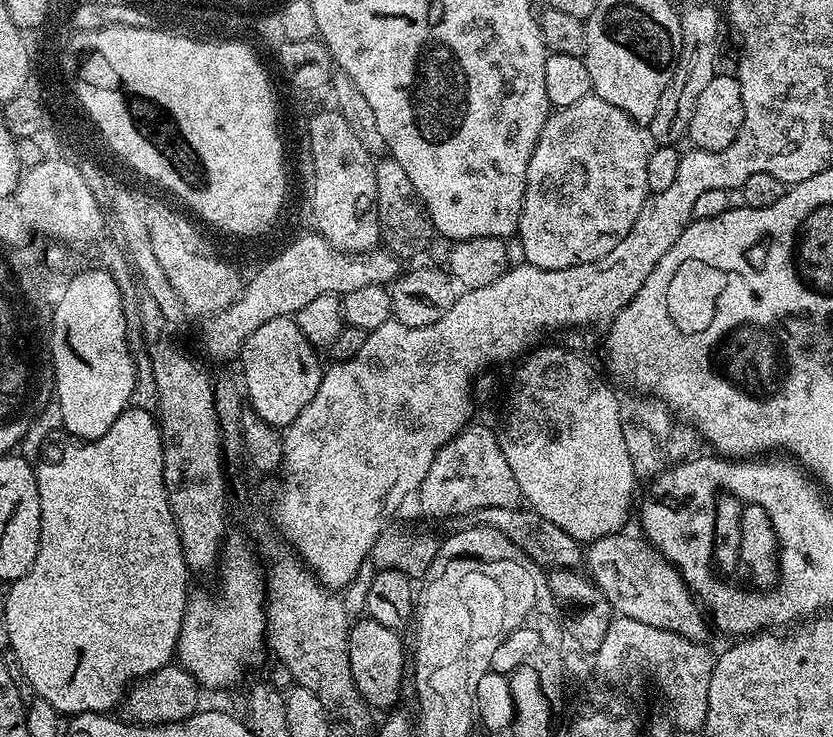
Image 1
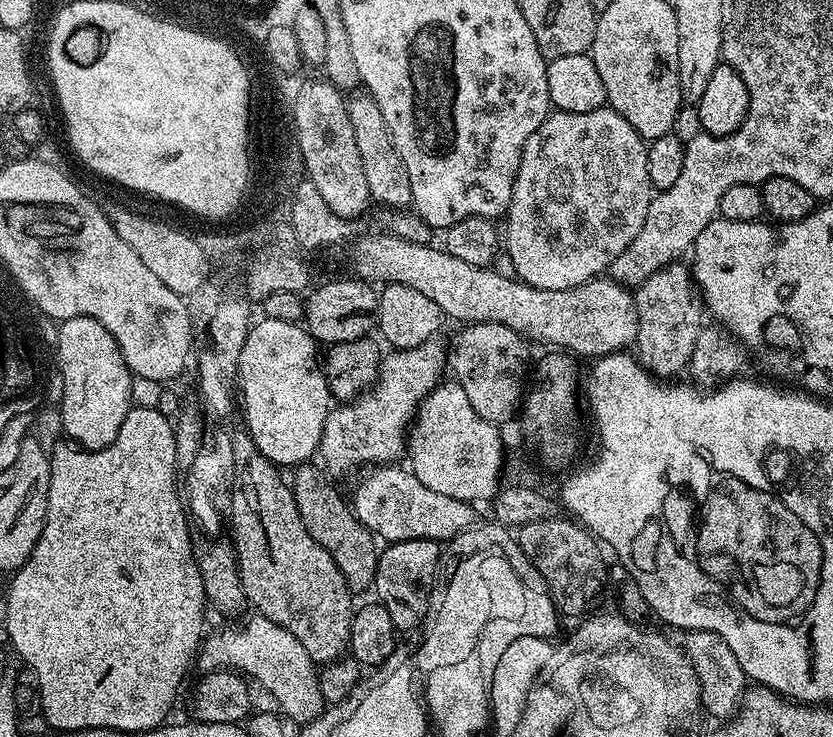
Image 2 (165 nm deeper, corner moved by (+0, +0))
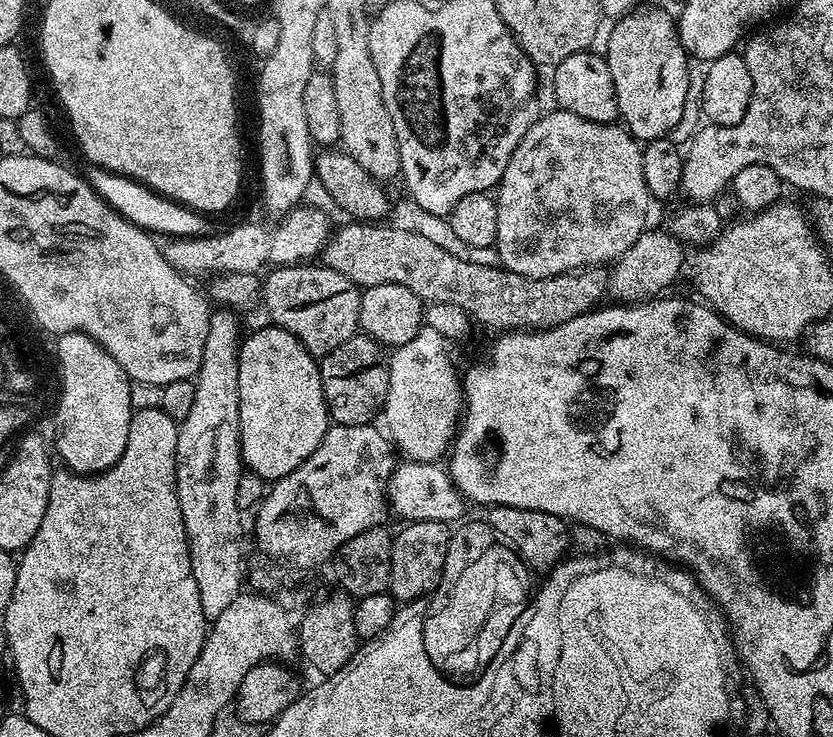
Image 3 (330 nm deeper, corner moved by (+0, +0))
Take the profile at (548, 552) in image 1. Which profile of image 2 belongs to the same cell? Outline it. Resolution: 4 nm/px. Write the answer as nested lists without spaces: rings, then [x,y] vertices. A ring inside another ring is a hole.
[[[400,466],[369,467],[363,473],[365,476],[357,482],[352,496],[350,495],[352,512],[371,530],[373,536],[384,542],[397,540],[447,542],[477,523],[478,517],[472,509],[475,507],[469,501],[437,494],[427,486],[422,486],[422,482],[418,482],[416,475],[407,467],[396,467]]]

